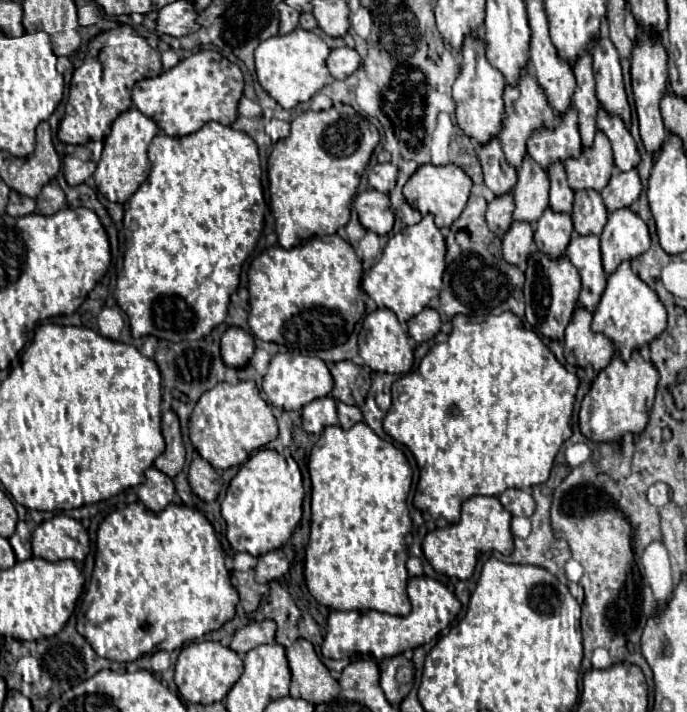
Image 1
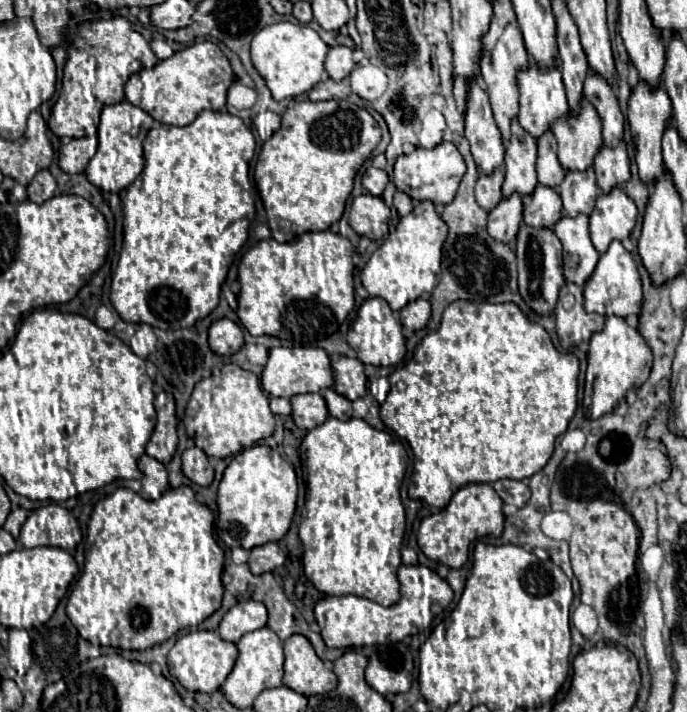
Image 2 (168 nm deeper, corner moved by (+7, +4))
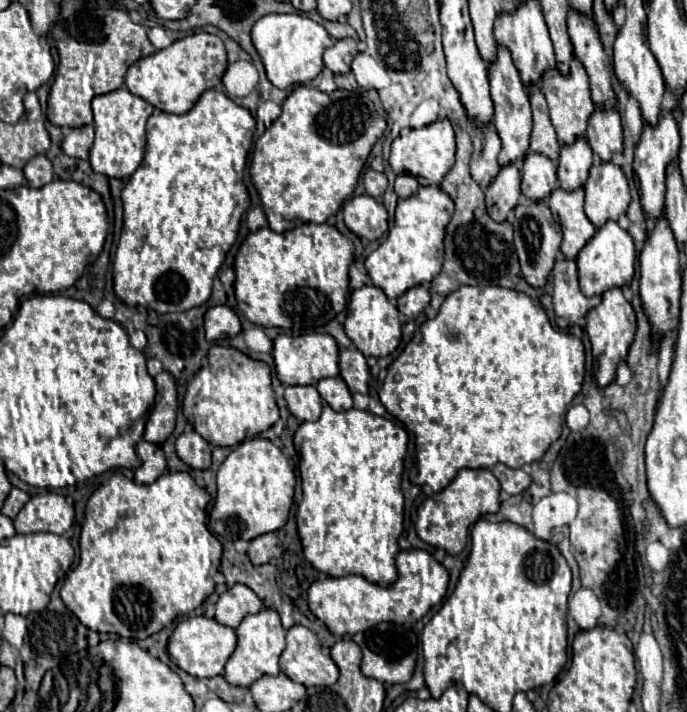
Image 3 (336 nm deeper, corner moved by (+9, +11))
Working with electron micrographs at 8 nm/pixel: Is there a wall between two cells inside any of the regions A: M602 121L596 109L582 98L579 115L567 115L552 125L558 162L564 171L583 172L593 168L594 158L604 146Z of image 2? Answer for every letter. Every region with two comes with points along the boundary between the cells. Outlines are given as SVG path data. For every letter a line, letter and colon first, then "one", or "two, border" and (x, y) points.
A: one

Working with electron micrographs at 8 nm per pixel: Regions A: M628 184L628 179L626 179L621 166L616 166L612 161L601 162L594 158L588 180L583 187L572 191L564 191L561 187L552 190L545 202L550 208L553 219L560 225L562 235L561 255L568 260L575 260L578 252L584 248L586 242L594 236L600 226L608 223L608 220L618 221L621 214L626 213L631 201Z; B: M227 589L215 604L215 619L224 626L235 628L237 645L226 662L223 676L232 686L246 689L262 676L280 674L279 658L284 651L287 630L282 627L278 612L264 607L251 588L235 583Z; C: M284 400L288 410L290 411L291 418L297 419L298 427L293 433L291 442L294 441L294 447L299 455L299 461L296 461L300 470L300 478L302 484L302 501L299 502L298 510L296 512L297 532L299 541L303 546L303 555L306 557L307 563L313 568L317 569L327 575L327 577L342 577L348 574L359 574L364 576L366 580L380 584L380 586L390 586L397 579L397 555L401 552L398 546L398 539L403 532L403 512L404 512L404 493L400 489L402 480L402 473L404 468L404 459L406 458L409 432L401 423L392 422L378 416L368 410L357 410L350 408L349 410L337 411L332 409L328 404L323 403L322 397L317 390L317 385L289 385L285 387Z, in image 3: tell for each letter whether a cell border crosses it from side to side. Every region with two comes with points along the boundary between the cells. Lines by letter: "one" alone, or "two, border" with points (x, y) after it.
A: two, border (583, 187), (583, 211), (597, 228)
B: two, border (263, 607), (254, 613), (249, 613), (235, 628)
C: two, border (324, 404), (316, 419), (298, 423)

